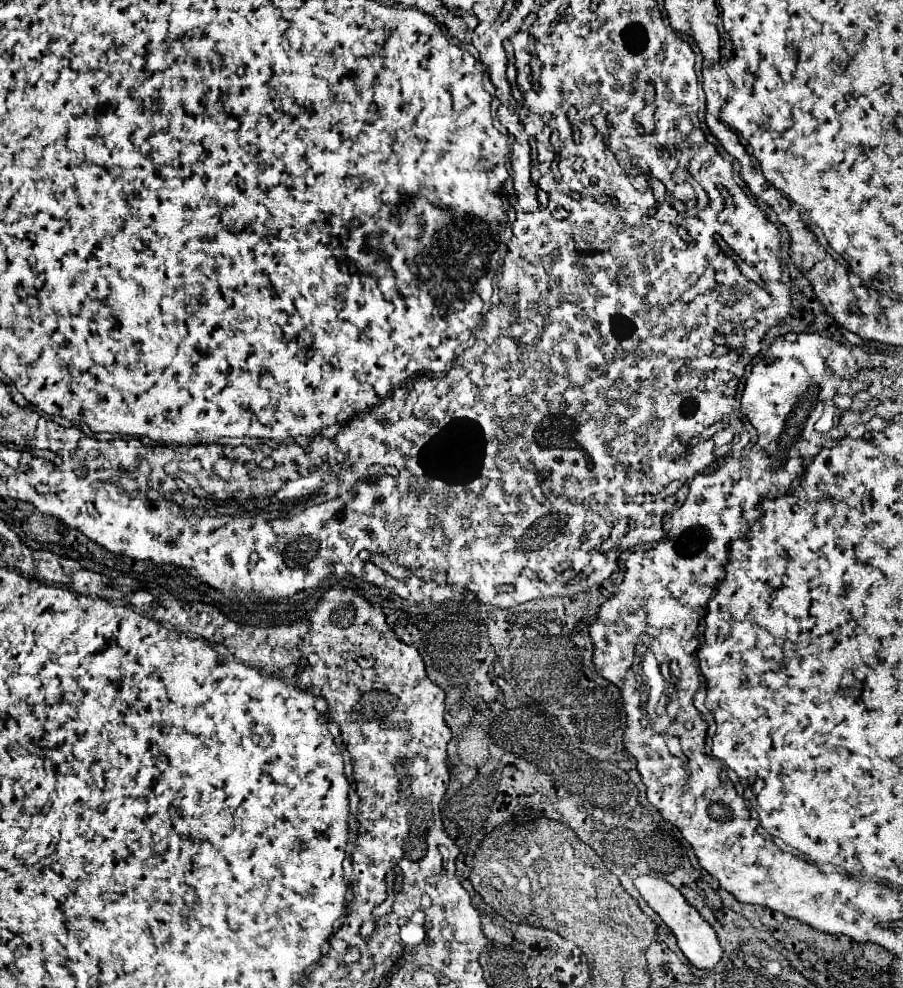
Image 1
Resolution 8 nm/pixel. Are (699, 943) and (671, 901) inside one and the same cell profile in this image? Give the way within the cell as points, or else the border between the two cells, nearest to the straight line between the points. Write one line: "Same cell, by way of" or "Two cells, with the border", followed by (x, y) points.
Same cell, by way of (683, 923)

